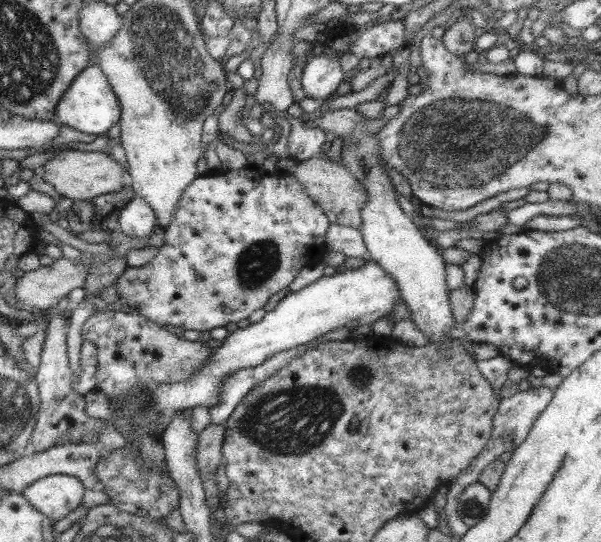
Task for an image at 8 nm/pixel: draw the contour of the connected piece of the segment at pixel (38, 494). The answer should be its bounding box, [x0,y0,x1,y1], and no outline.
[21,475,84,522]

